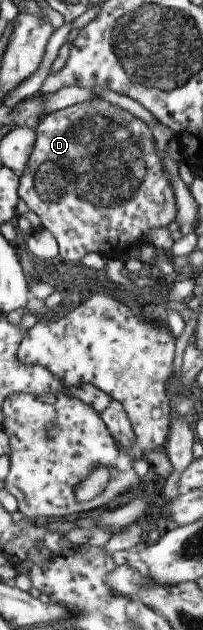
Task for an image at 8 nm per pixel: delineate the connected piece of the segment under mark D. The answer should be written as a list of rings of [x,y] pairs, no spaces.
[[[101,98],[56,110],[40,121],[18,192],[28,208],[38,214],[42,227],[56,238],[59,256],[68,264],[80,265],[90,252],[123,259],[130,248],[147,240],[150,230],[174,221],[177,212],[175,192],[162,172],[152,130],[140,118]]]

